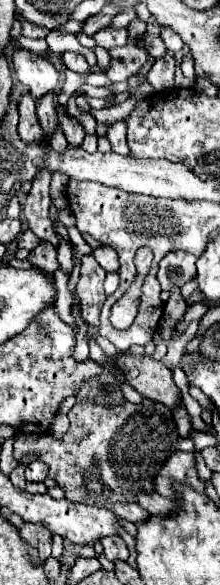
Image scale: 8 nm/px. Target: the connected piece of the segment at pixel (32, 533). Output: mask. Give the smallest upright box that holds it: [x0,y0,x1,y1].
[21,522,51,562]

